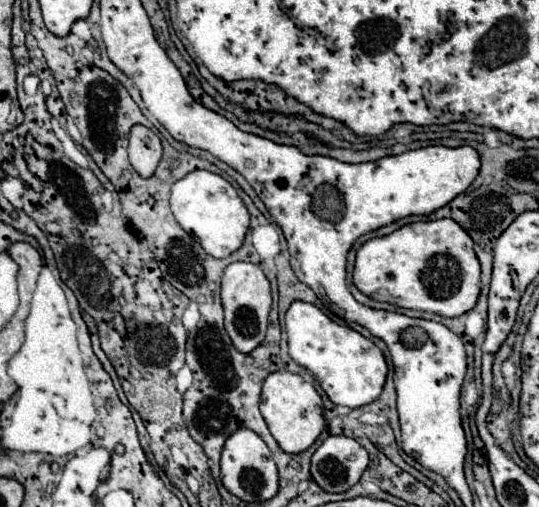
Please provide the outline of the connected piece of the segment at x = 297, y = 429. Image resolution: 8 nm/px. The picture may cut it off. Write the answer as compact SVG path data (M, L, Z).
M285 370L267 376L263 384L263 396L261 396L261 414L277 444L289 454L299 454L307 450L325 428L323 400L315 390L313 380Z

